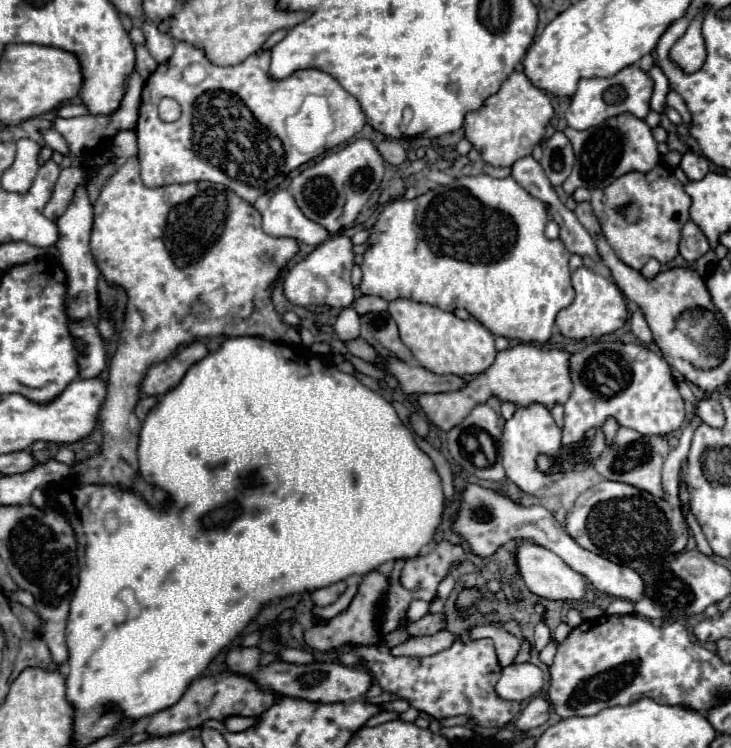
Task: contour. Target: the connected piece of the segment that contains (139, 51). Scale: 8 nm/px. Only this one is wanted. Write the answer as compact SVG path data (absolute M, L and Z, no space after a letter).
M136 44L134 48L136 48L136 70L142 74L142 78L148 78L156 70L158 64L154 62L154 58L148 54L148 50L144 46Z

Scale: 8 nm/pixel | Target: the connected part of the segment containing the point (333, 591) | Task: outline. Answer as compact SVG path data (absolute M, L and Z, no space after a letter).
M336 582L336 584L332 584L332 586L314 590L314 592L312 592L312 600L314 600L316 606L328 606L328 604L332 604L344 590L346 590L346 582Z

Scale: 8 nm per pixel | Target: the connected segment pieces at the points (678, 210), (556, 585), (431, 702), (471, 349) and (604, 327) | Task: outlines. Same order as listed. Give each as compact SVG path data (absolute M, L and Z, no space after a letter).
M662 164L646 174L624 174L610 186L592 190L590 204L602 226L602 234L608 238L608 244L614 248L616 256L634 270L640 270L648 258L668 264L678 254L680 230L684 222L690 220L690 196L684 192L682 182Z
M522 542L516 548L516 566L518 572L526 584L526 588L540 596L540 598L548 598L548 600L580 600L586 592L586 582L584 578L574 572L570 566L566 566L562 562L560 556L556 556L554 552L534 544L534 542Z
M470 640L454 642L450 648L424 656L424 658L394 658L388 654L386 644L354 646L354 652L366 660L366 666L374 672L378 684L398 698L406 700L412 708L424 710L434 718L446 716L468 716L476 726L502 728L518 712L520 702L508 702L496 694L496 682L502 674L492 640Z
M394 300L388 306L388 314L394 318L400 330L400 340L410 348L414 358L434 374L456 374L456 376L474 376L496 358L494 334L484 328L476 318L460 320L452 312L444 312L430 304L420 304L414 300Z
M580 266L572 274L572 286L576 290L574 302L568 308L560 310L556 316L556 326L560 328L560 332L566 338L576 338L576 340L600 338L600 336L610 334L626 324L628 308L626 308L626 302L622 298L622 292L618 290L618 286L614 282L610 282L608 278L604 278L600 274L594 274L586 266Z

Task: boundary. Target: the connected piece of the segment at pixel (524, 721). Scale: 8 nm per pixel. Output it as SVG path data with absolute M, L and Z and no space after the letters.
M534 698L524 710L522 714L518 716L518 720L514 722L514 726L520 730L520 732L526 732L526 730L532 730L532 728L538 728L540 724L544 724L550 716L550 706L544 698Z

